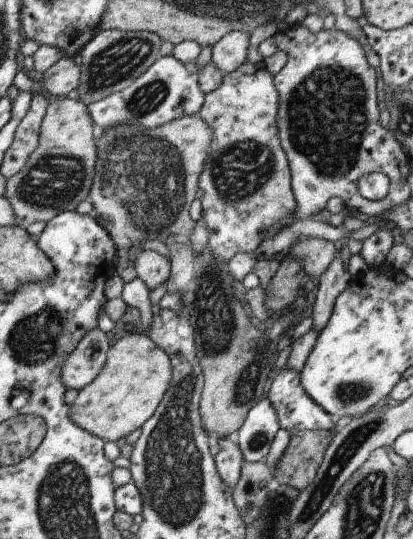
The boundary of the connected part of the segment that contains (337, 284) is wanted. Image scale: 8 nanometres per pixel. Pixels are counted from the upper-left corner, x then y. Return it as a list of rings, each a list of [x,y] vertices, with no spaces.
[[[338,250],[330,261],[330,265],[326,267],[326,271],[315,279],[318,287],[316,287],[316,296],[311,312],[311,328],[317,331],[317,337],[330,317],[336,296],[340,295],[345,287],[348,287],[349,280],[352,278],[337,252]]]

